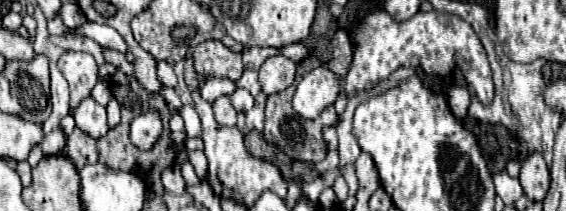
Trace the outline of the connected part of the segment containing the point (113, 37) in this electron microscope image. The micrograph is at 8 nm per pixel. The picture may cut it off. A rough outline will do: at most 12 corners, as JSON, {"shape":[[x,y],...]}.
{"shape":[[86,22],[72,30],[104,48],[128,52],[126,40],[110,26]]}

